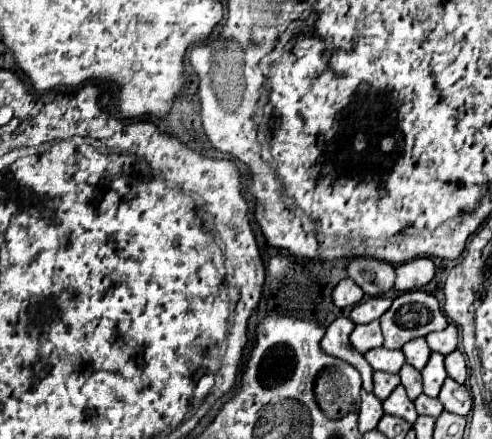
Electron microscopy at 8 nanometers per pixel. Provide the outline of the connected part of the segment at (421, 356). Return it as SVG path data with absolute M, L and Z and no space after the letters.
M414 339L414 341L408 341L404 347L402 347L404 355L406 355L406 363L410 363L412 367L416 367L418 371L426 365L428 357L430 357L430 347L426 343L426 339Z

